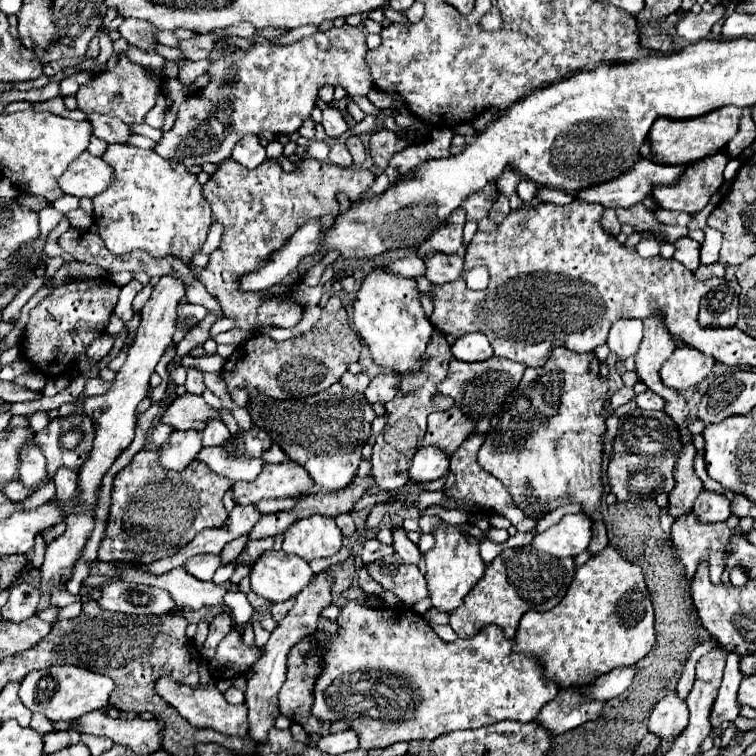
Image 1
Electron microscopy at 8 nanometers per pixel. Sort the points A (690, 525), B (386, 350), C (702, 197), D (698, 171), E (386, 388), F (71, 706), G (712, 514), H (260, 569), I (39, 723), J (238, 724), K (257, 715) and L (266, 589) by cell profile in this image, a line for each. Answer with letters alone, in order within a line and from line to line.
A
B
C D
E
F
G
H L
I
J
K

